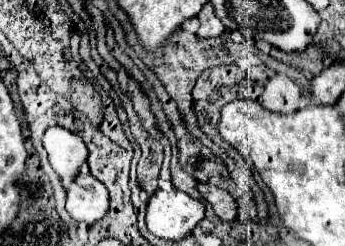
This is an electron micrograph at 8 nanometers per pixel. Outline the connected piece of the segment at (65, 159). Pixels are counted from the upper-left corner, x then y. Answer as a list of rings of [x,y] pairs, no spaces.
[[[48,128],[44,134],[44,148],[54,172],[60,176],[62,186],[68,190],[70,182],[78,176],[80,166],[88,160],[88,148],[80,136],[66,132],[66,128]]]

